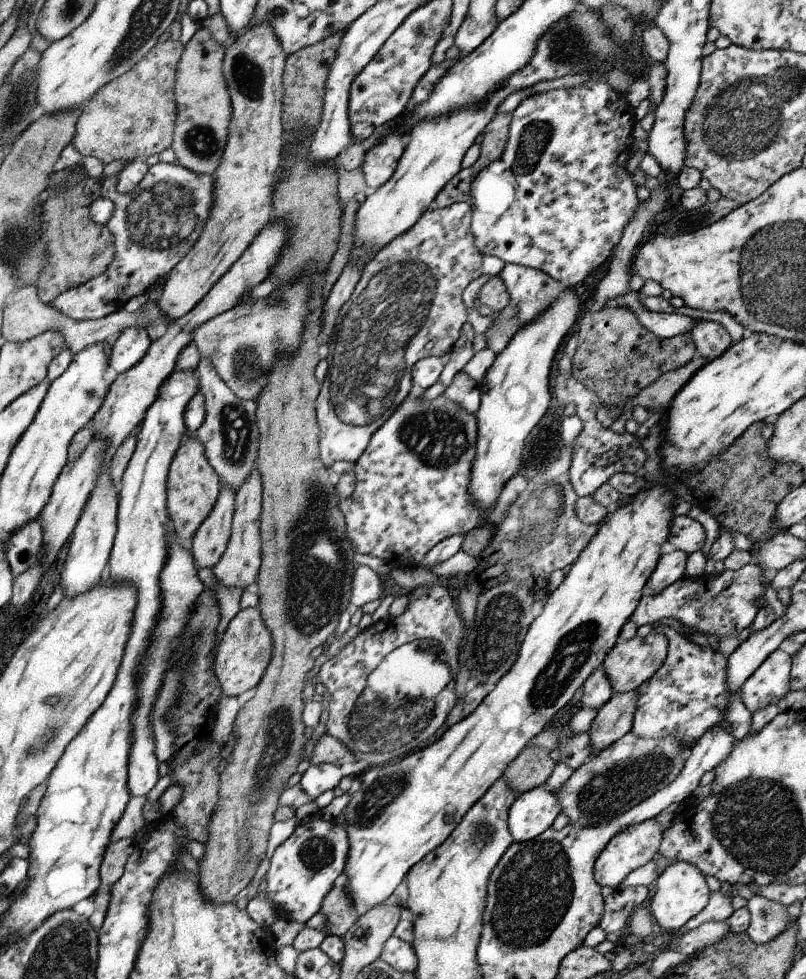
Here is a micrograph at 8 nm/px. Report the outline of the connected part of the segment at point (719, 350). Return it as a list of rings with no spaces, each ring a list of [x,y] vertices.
[[[696,318],[696,326],[690,333],[698,348],[698,354],[709,360],[722,356],[734,343],[726,328],[718,321]]]

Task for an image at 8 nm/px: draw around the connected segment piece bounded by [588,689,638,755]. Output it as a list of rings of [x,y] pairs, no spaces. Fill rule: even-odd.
[[[638,692],[613,693],[605,706],[602,706],[588,732],[593,755],[606,750],[631,732],[634,712],[636,712]]]

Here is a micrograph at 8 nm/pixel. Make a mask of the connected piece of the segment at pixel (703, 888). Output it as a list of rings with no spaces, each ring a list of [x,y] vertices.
[[[677,861],[662,872],[662,876],[656,882],[656,892],[651,897],[648,908],[653,920],[659,924],[665,936],[669,936],[679,931],[688,920],[695,918],[707,909],[711,893],[705,875],[694,864]]]

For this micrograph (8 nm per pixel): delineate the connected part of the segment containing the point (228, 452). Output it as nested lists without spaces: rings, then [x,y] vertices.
[[[201,356],[196,370],[200,372],[199,392],[204,396],[206,410],[204,424],[196,430],[196,438],[204,444],[208,462],[215,468],[216,474],[224,478],[224,485],[232,486],[238,491],[258,461],[259,424],[255,416],[258,409],[256,401],[239,398],[214,370],[208,356]]]

